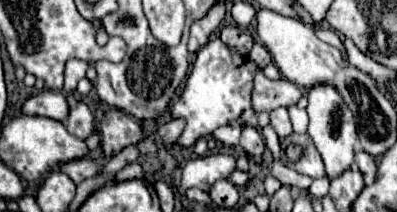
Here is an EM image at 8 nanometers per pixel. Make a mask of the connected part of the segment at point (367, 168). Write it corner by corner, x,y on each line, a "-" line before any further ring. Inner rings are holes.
360,150
360,152
356,152
354,162
360,168
360,172
364,174
364,184
372,184
374,176
376,176
376,160
374,160
374,156

